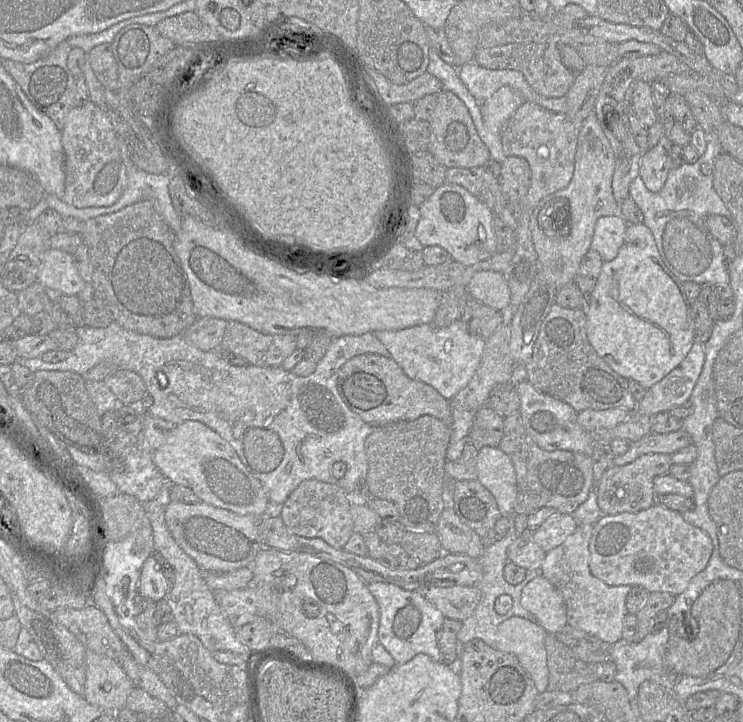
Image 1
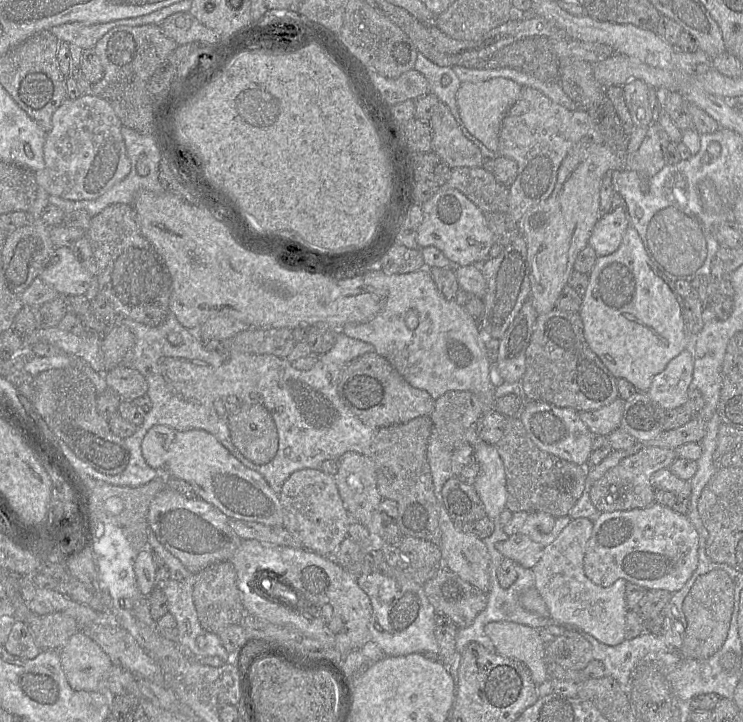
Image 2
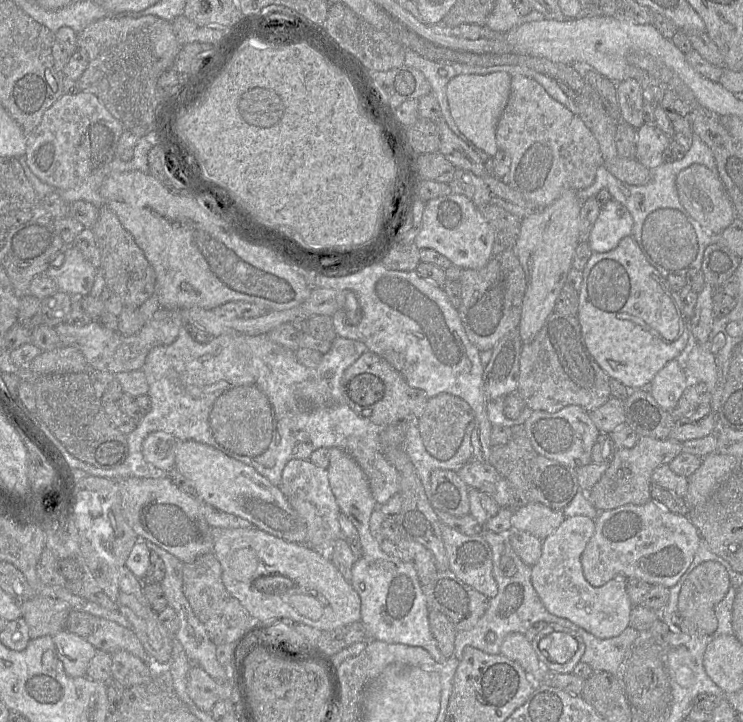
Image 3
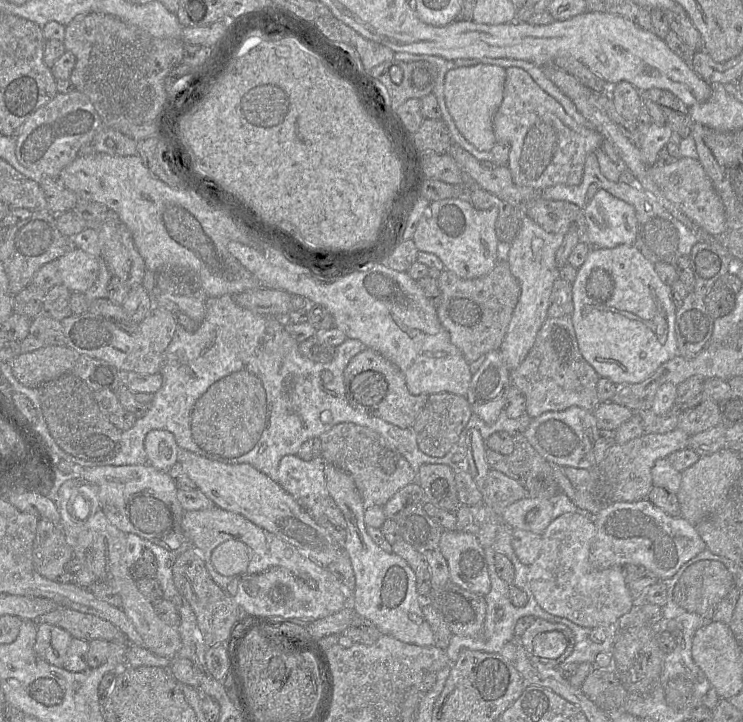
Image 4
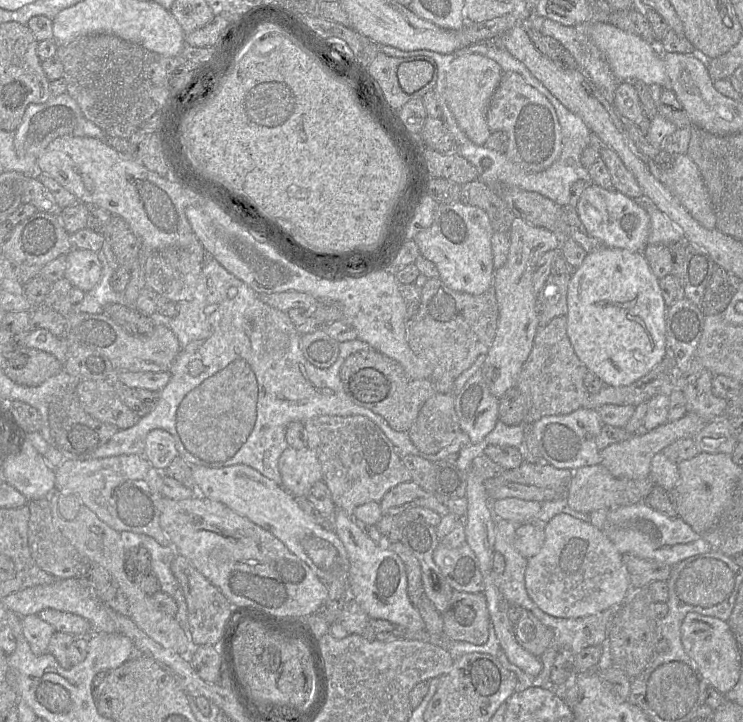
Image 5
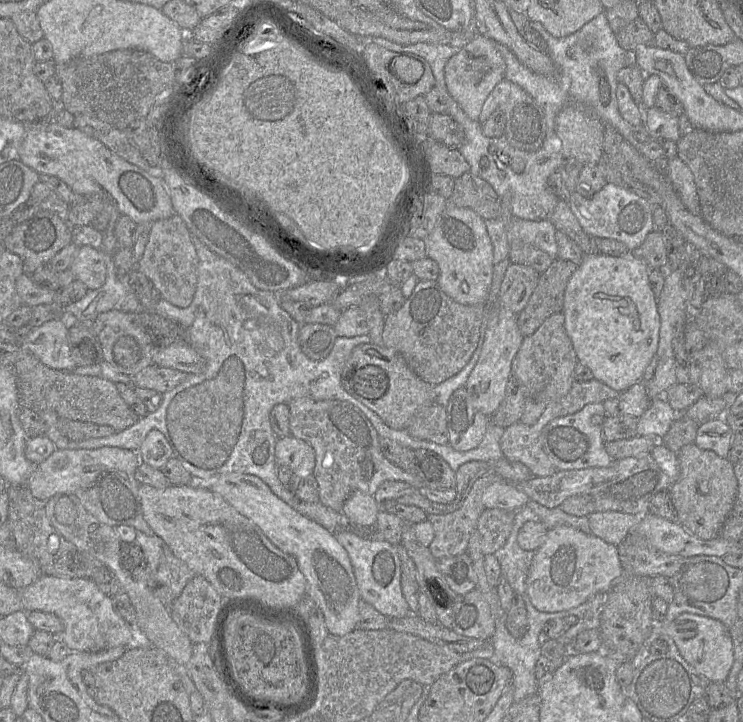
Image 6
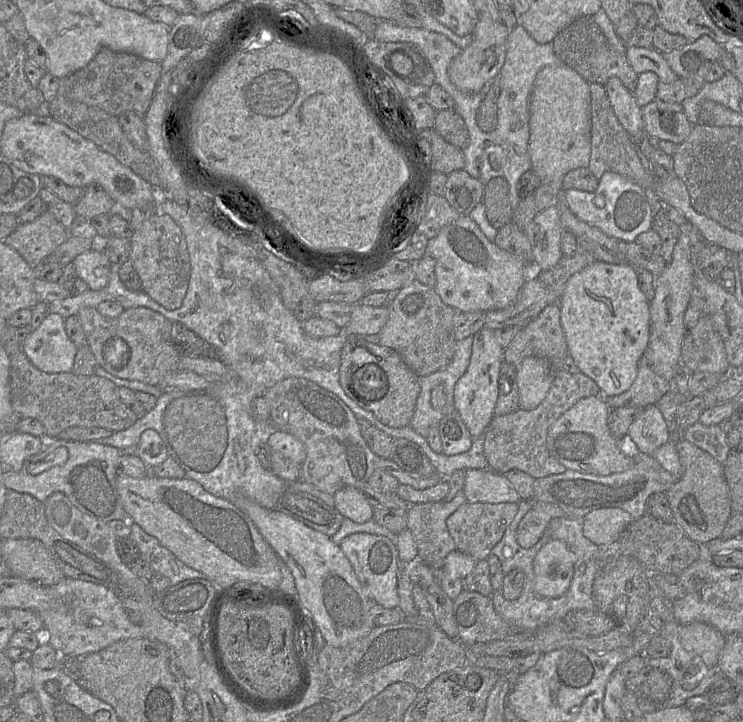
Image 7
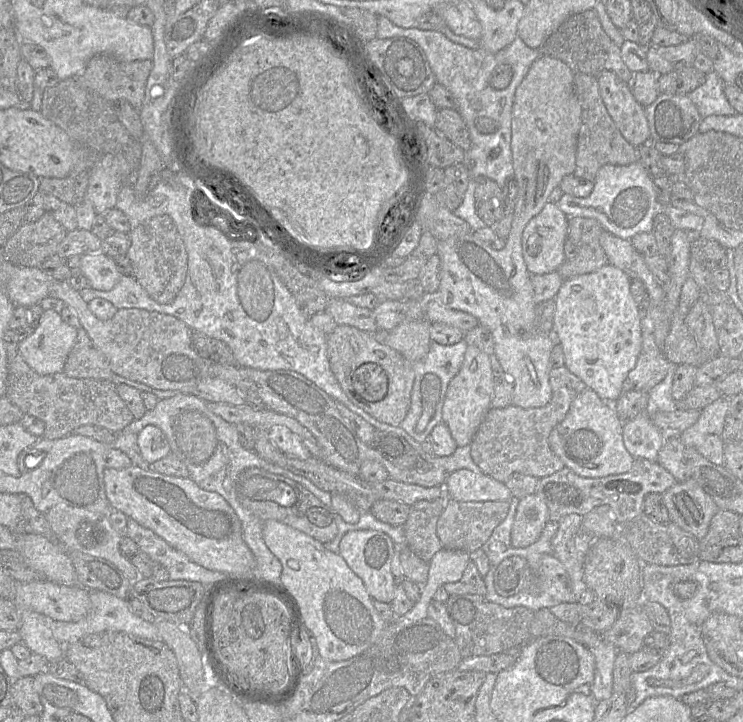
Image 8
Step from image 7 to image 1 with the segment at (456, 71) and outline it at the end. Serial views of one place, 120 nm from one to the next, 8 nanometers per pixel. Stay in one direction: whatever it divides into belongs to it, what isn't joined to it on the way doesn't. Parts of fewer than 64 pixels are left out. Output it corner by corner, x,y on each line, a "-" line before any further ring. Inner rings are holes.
502,86
490,98
481,101
485,125
492,132
501,133
505,123
524,102
524,97
518,91

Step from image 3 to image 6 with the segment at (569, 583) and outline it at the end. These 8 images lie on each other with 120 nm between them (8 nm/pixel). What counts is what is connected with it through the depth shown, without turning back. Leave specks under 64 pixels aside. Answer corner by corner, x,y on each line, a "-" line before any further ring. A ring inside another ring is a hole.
562,525
549,529
544,544
535,552
526,589
532,605
538,611
553,613
578,607
591,596
610,591
624,575
617,546

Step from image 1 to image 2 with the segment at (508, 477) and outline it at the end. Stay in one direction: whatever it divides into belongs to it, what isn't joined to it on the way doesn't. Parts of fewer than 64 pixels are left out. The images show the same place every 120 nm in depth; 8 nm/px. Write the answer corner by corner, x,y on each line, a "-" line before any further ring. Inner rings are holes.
479,441
475,446
476,459
480,470
473,484
478,496
480,497
486,511
486,517
492,521
499,521
501,512
506,508
507,487
506,475
503,461
495,447
484,441

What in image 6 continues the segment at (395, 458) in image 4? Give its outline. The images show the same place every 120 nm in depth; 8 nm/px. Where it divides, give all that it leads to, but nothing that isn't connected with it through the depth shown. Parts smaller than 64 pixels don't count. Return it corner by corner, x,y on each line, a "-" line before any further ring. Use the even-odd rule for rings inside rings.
309,397
291,400
288,404
291,436
307,442
315,452
313,476
318,484
319,501
341,512
347,497
356,490
373,496
385,481
404,481
421,488
421,481
401,469
383,455
379,434
369,419
352,404
340,400
316,401

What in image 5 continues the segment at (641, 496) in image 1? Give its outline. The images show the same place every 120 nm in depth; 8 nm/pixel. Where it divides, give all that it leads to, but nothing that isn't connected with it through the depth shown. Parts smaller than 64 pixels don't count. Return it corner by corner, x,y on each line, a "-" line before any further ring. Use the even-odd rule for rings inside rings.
687,413
679,420
666,422
650,431
641,431
629,439
611,444
601,451
602,463
612,476
618,479
644,479
650,476
651,462
655,454
683,438
694,439
698,432
707,424
694,413

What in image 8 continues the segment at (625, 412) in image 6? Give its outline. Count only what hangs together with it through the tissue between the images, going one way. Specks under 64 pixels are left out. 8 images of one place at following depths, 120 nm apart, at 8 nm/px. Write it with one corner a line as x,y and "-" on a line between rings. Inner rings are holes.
647,315
641,318
642,348
636,366
629,373
622,385
622,392
642,390
649,392
667,375
670,363
654,338
652,319

